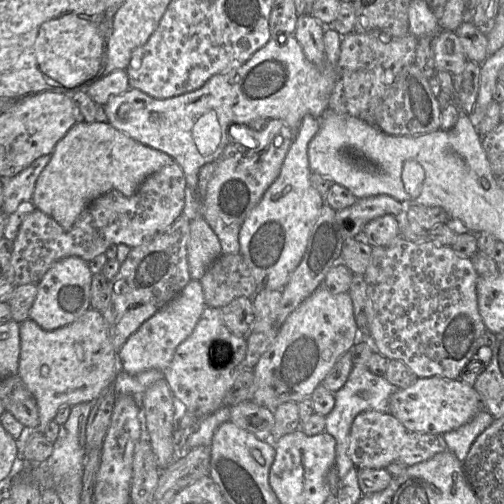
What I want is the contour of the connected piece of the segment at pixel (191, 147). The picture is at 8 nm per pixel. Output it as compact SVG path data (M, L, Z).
M331 28L323 34L325 62L323 68L312 64L294 35L282 34L257 50L245 63L214 75L202 87L167 99L156 99L146 93L129 88L126 92L111 97L102 106L108 123L126 133L132 139L153 149L168 154L183 170L186 187L197 193L200 169L215 161L228 143L228 127L233 124L248 125L254 119L278 119L284 121L293 133L293 139L306 115L319 118L328 107L329 98L338 79L341 36Z

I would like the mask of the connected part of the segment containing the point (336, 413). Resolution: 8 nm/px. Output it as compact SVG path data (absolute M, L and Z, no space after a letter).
M353 366L350 374L349 374L349 377L345 383L345 385L339 389L337 392L334 393L334 398L335 398L335 405L334 405L334 408L332 409L332 411L325 416L325 432L330 434L334 439L335 439L335 442L336 442L336 447L335 447L335 457L336 457L336 461L335 461L335 466L337 468L337 473L338 473L338 478L340 480L340 485L341 485L341 480L345 477L345 475L348 473L348 471L350 469L352 469L354 466L353 466L353 463L351 461L351 459L349 458L348 456L348 446L349 446L349 433L350 433L350 429L351 429L351 425L353 423L353 420L355 419L355 417L362 413L362 412L365 412L365 411L377 411L377 412L381 412L381 413L389 413L389 399L390 399L390 396L397 390L397 388L390 384L386 379L385 377L383 376L376 376L374 374L372 374L368 367L364 367L364 366Z

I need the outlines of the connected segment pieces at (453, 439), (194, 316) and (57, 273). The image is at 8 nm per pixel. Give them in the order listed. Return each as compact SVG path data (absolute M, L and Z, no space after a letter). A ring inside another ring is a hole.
M486 410L479 411L469 422L443 435L446 450L464 462L475 439L494 421Z
M190 280L177 296L130 335L117 352L119 368L131 375L150 369L164 371L172 361L176 348L193 332L205 307L201 283Z
M71 256L56 261L36 284L38 291L29 318L44 330L54 330L76 321L90 308L92 273L88 262Z

